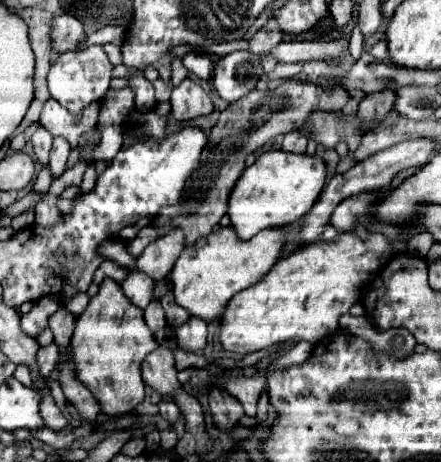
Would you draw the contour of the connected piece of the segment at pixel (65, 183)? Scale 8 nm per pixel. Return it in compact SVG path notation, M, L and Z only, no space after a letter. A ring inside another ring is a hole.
M78 161L72 169L68 169L62 177L58 177L52 187L70 187L70 185L78 185L82 183L82 175L84 175L84 169L86 169L86 161Z

